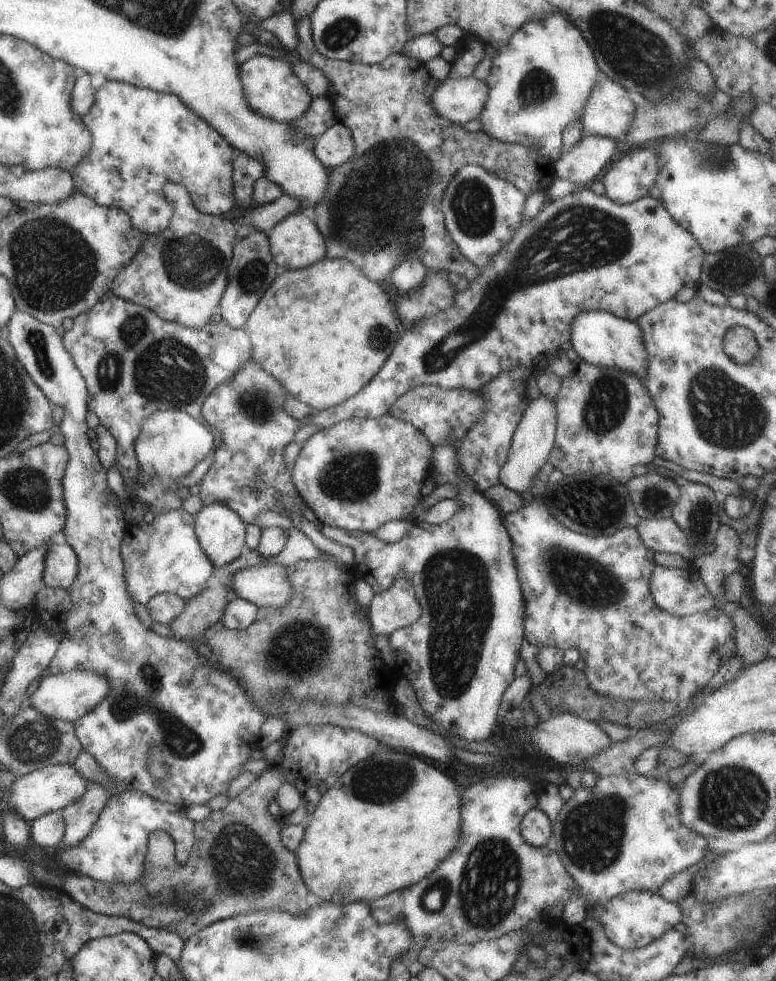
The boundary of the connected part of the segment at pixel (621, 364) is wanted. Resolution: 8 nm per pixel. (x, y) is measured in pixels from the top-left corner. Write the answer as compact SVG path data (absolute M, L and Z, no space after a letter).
M583 310L571 320L571 343L577 357L587 364L601 368L617 368L631 376L643 378L647 368L647 352L643 346L643 336L636 322L623 320L608 312L598 310Z

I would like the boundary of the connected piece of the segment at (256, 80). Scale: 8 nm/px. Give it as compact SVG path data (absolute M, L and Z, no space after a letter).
M255 54L238 65L238 70L245 102L255 114L276 123L289 124L310 107L313 97L299 82L297 76L291 72L291 66L287 64L287 60L271 58L265 54Z

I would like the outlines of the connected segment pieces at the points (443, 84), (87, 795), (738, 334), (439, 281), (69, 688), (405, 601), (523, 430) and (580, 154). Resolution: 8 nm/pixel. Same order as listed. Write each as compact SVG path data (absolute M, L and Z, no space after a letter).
M472 75L456 79L445 77L431 94L430 106L445 120L463 125L483 112L487 91L487 84Z
M87 780L83 796L79 796L79 800L73 800L71 804L58 810L65 825L60 845L69 848L79 840L83 840L83 836L91 830L91 825L95 824L99 812L103 810L103 805L109 800L111 793L101 784Z
M735 325L722 338L722 349L735 364L751 364L757 356L757 342L747 326Z
M437 270L428 272L419 284L419 288L398 297L397 290L389 284L387 279L379 282L385 292L393 291L390 298L396 306L396 315L403 327L414 322L421 322L425 316L431 316L439 310L445 310L453 304L453 295L456 293L454 285L447 281L447 271Z
M69 670L52 673L38 681L35 692L29 696L25 704L33 706L37 712L49 718L72 722L89 712L99 700L103 700L109 692L107 678L95 670Z
M397 578L389 588L374 593L367 605L372 636L389 636L397 628L413 624L420 606L405 578Z
M539 394L533 402L530 402L526 410L523 410L523 416L521 416L521 420L515 426L508 446L505 464L501 466L501 470L498 472L498 484L502 484L505 488L513 490L513 492L520 495L525 490L529 492L534 491L534 487L531 484L533 484L539 468L547 461L547 456L551 452L555 428L555 398L549 400L547 396Z
M603 136L579 139L554 161L554 176L578 186L588 186L615 152L616 140Z

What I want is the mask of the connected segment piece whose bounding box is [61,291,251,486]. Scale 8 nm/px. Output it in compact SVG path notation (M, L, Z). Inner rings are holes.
M111 291L105 292L99 300L72 319L72 326L62 335L61 342L85 383L87 410L97 418L99 426L109 431L115 444L114 467L119 472L125 486L135 486L139 464L135 460L135 439L139 436L139 426L153 412L175 409L200 420L200 410L207 394L217 386L231 380L231 376L249 362L250 340L239 329L232 329L225 323L207 323L201 328L187 328L176 322L160 319L154 312L130 300L123 300Z

